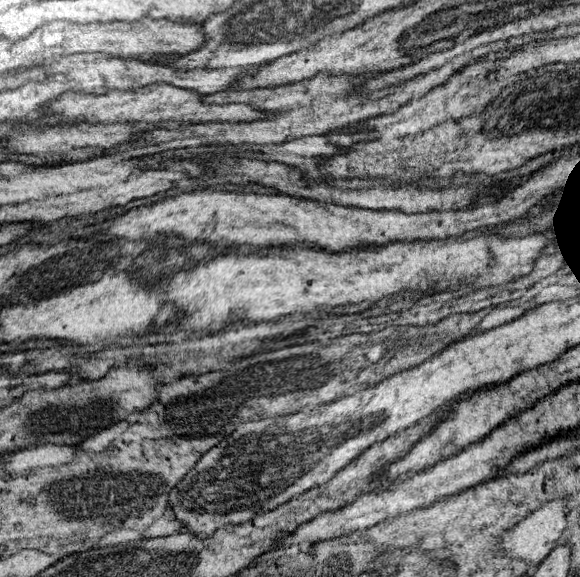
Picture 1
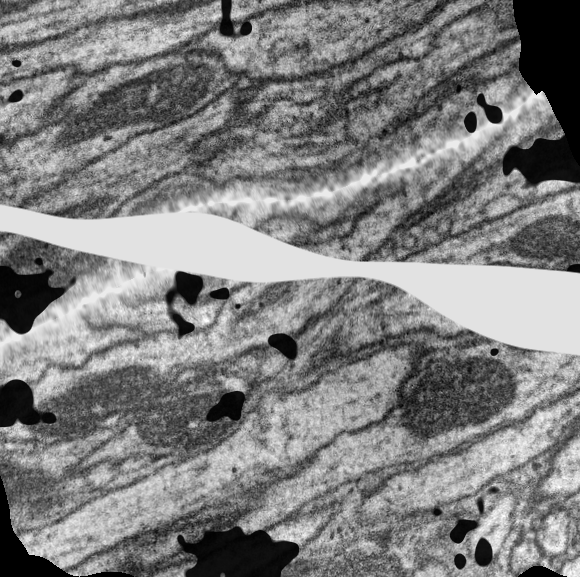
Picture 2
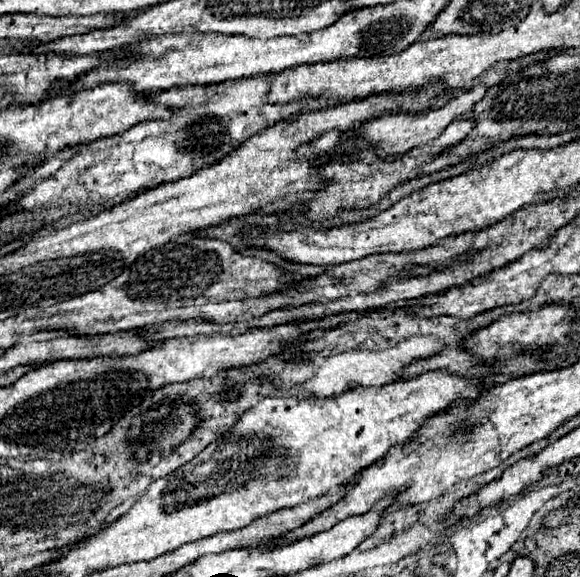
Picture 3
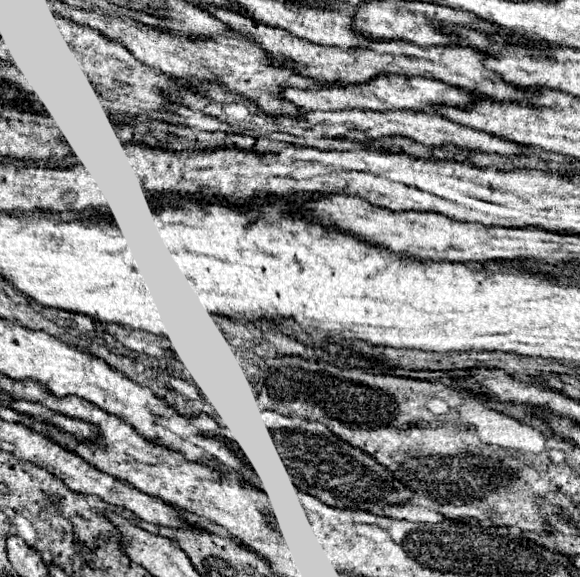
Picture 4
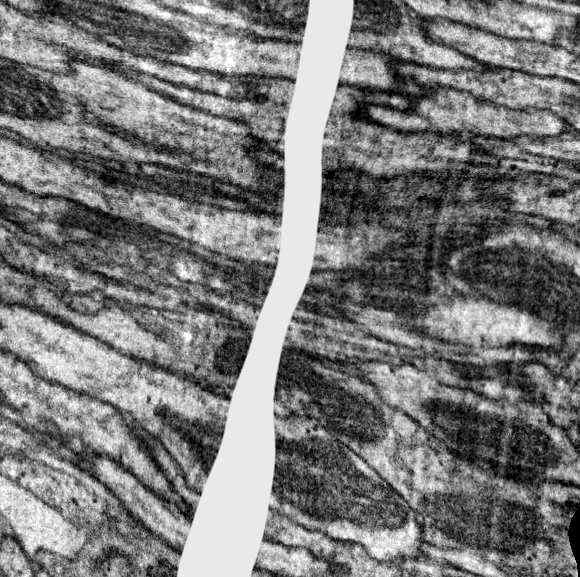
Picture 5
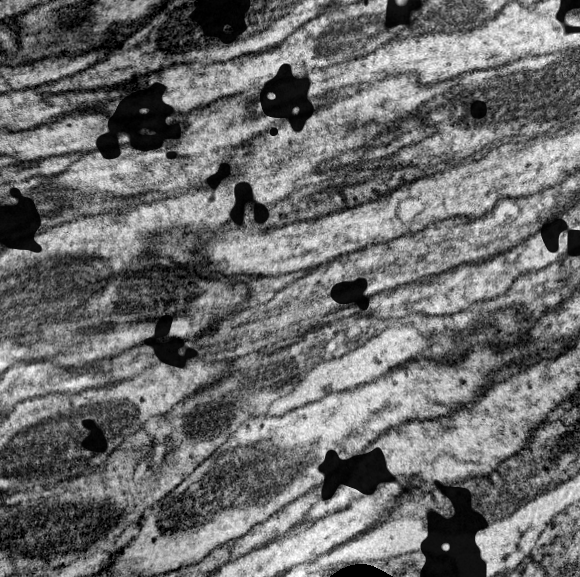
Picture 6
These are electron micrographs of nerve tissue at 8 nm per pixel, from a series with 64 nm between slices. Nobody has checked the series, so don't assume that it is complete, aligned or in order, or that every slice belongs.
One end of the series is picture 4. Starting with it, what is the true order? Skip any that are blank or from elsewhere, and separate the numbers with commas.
4, 1, 5, 6, 3, 2

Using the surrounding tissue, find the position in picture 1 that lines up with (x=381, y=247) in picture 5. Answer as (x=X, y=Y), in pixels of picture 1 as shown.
(x=182, y=217)

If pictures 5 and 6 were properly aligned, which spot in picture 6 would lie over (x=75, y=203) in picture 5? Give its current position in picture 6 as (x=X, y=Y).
(x=449, y=221)

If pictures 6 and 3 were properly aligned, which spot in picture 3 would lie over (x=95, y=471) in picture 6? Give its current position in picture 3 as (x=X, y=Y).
(x=103, y=442)

